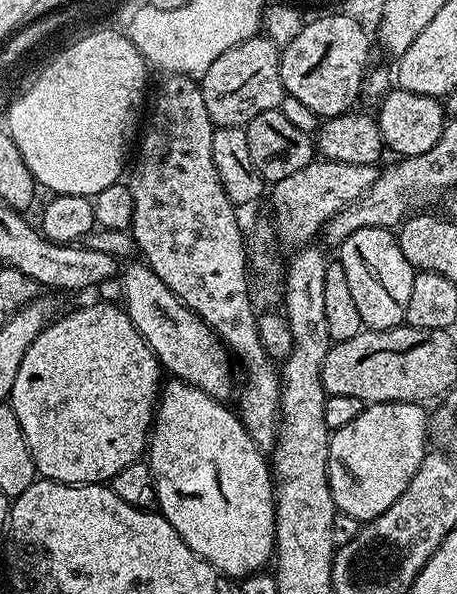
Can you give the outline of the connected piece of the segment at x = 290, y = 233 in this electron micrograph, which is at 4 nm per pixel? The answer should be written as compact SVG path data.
M313 159L302 167L302 171L294 171L294 175L286 175L286 179L275 182L272 189L272 205L276 208L276 225L280 228L280 237L291 247L303 247L313 240L312 237L323 230L327 221L338 211L342 211L354 199L358 199L372 188L378 176L376 165L355 165L354 163L338 163Z

